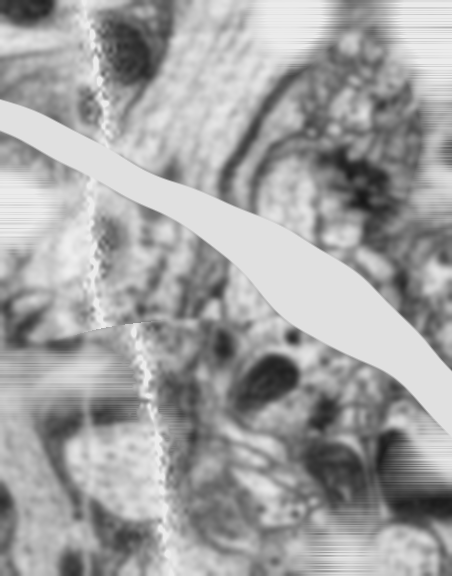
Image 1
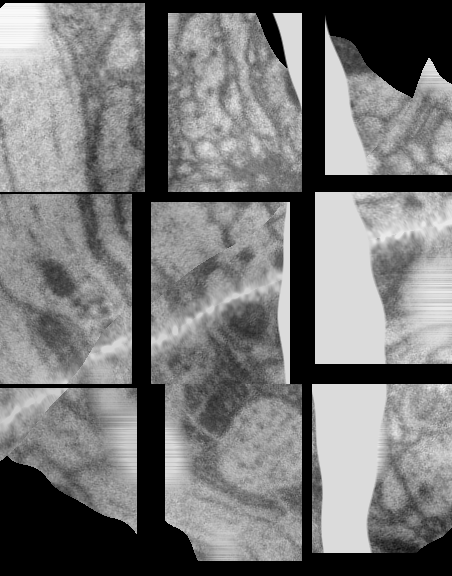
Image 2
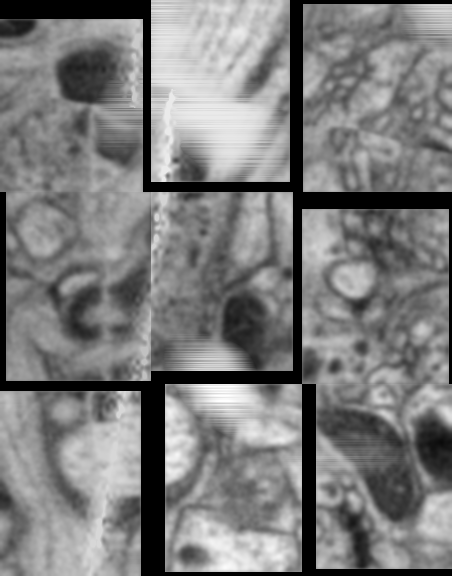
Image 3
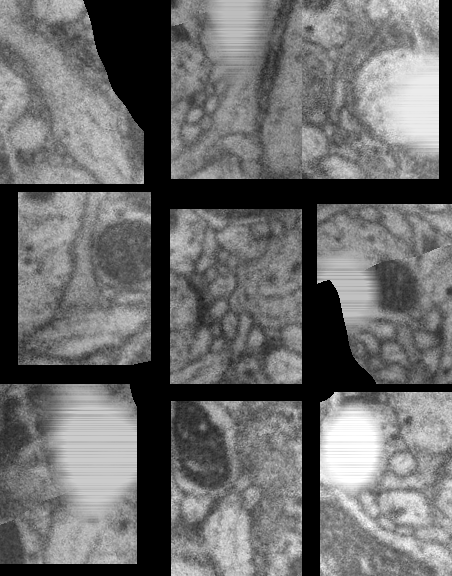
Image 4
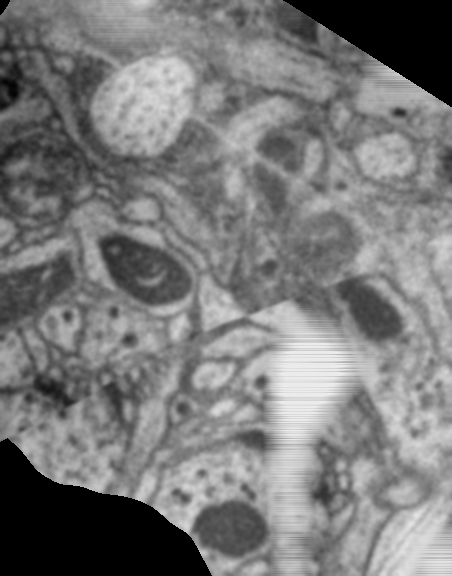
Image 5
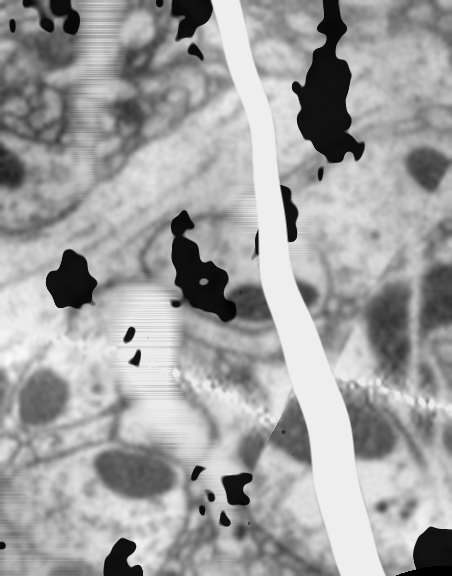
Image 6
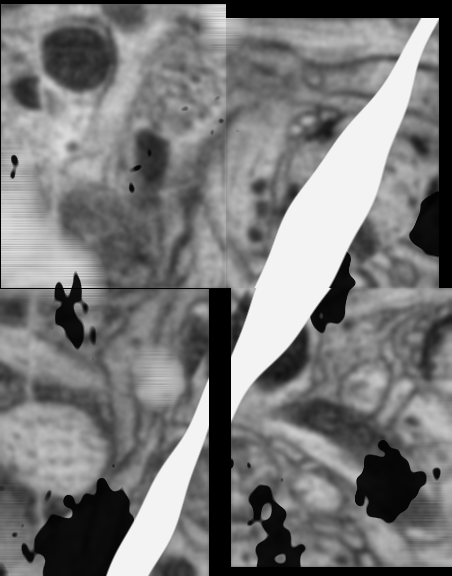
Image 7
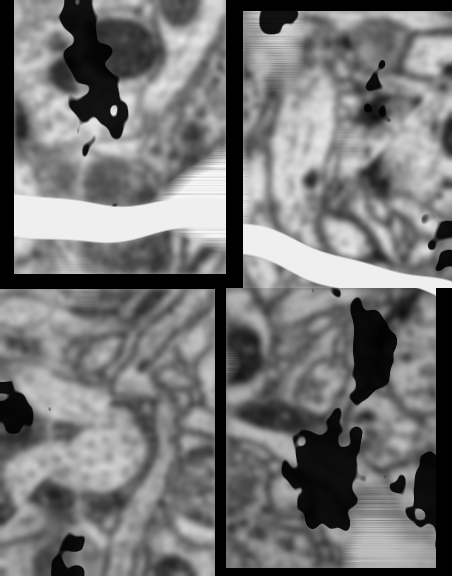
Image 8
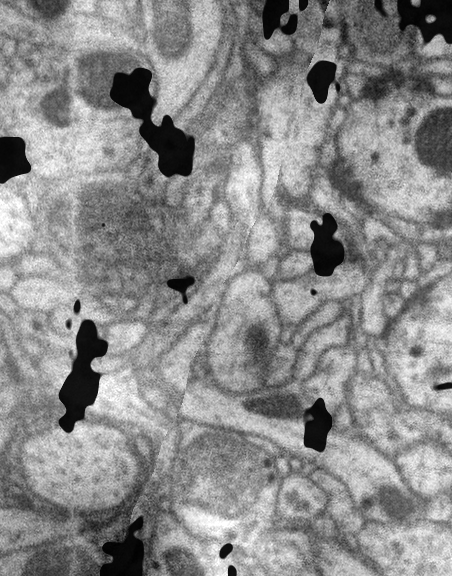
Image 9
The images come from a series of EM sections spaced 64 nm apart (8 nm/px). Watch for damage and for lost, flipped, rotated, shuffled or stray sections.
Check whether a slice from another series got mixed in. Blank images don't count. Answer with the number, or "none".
6

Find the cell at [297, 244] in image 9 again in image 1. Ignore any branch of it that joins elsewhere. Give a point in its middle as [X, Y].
[345, 237]

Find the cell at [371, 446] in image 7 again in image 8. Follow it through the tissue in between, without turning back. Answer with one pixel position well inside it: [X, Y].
[275, 422]

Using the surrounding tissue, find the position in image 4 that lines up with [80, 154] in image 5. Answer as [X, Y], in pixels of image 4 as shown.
[336, 91]

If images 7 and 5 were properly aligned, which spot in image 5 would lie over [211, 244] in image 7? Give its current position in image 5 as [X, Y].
[279, 318]

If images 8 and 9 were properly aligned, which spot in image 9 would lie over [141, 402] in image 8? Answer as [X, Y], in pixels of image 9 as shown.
[133, 425]

